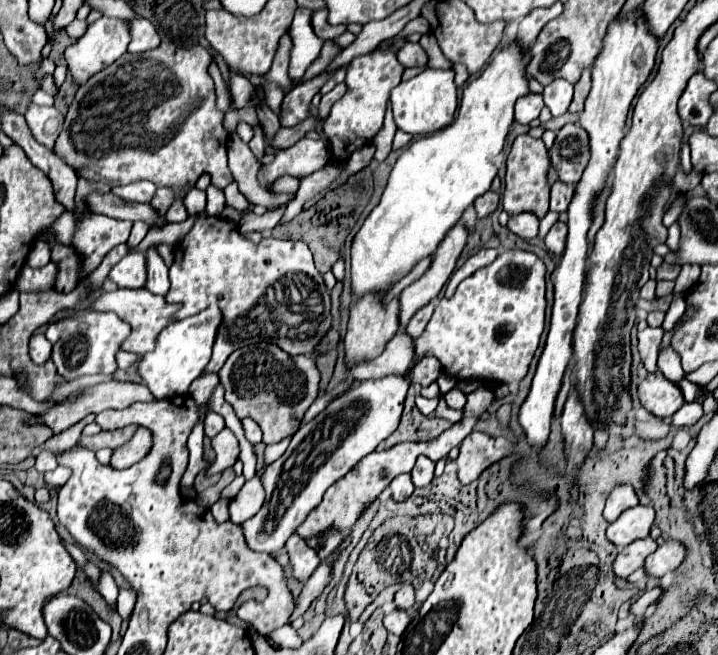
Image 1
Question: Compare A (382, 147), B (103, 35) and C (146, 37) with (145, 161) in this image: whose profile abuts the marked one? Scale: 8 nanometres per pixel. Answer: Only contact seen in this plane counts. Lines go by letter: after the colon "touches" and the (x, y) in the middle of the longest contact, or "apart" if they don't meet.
A: apart
B: touches (102, 68)
C: touches (145, 51)

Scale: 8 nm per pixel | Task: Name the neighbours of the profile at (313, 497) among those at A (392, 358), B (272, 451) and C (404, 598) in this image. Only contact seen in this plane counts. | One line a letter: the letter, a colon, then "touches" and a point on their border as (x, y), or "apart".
A: touches (384, 376)
B: touches (283, 452)
C: apart

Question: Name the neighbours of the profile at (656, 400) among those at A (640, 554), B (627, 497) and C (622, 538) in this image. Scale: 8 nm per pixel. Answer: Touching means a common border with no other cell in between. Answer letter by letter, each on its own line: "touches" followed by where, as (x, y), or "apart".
A: apart
B: apart
C: apart

